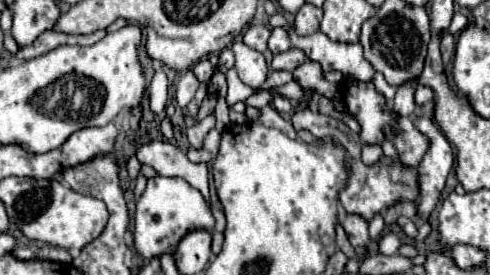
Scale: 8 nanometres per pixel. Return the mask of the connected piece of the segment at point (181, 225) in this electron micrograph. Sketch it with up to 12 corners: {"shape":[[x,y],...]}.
{"shape":[[150,178],[136,204],[134,248],[174,252],[194,230],[214,230],[202,194],[182,178]]}

